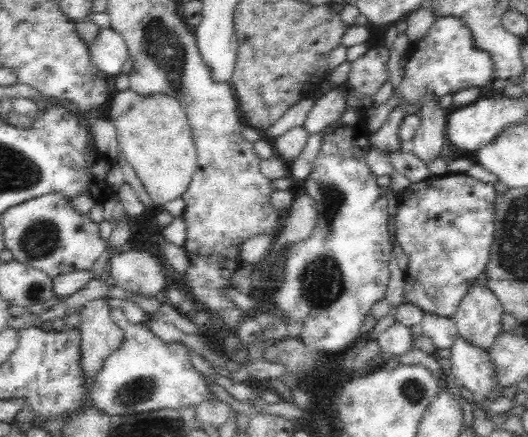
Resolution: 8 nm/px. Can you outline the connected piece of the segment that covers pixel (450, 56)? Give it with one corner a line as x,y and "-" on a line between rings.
441,16
432,24
432,28
416,42
412,42
413,45
406,50
405,65
402,72
401,83
397,86
397,100
396,108
390,110
390,114
384,122
384,124
375,132
370,135
369,141
372,147
381,150
382,152
398,152
402,150
402,139
400,139
400,125
406,118
407,108
409,104
416,104
420,102
420,98
424,98
426,94
431,96
448,96
455,92
458,92
464,88
483,88
494,81
493,76
493,62
489,52
478,48
478,45
474,42
472,31
468,28
468,25
457,16

